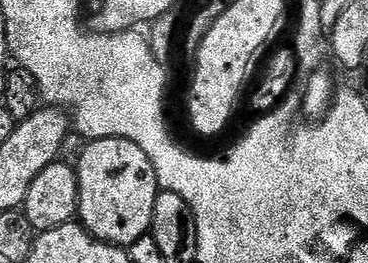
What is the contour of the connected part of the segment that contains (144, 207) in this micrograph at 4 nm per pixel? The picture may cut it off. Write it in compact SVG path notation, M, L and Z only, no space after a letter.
M125 138L92 140L77 158L79 173L79 214L84 228L98 240L129 246L148 235L153 206L161 191L149 154Z

